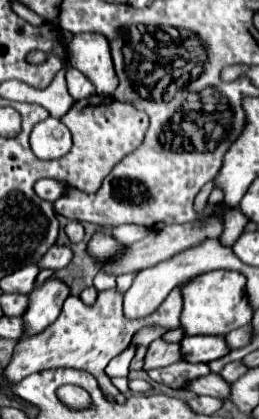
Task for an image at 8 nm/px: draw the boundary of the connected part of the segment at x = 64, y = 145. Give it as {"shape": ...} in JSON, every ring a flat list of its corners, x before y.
{"shape":[[49,116,32,129,30,145,36,157,62,157,70,151,72,139,68,127]]}

